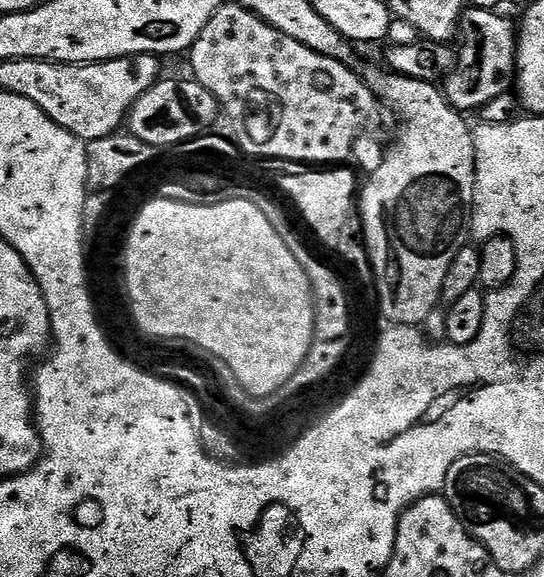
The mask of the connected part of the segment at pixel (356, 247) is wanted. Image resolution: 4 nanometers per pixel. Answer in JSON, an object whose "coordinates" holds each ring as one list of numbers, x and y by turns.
{"coordinates":[[344,166,341,172,335,174,284,179,283,184,295,196,298,213,320,238,321,245,341,255,358,274,368,277,372,275,372,265,368,261,368,248,364,246,364,221,360,217,356,178,357,172]]}

